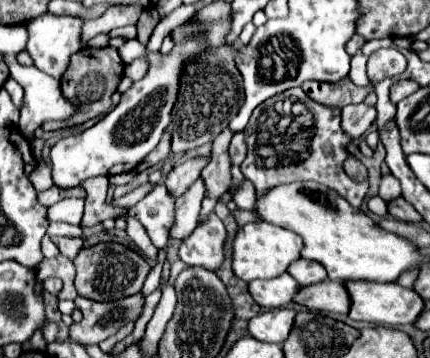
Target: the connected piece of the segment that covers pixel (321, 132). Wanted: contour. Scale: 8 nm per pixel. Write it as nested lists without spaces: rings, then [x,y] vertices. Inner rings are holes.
[[[289,88],[265,104],[253,110],[253,116],[245,128],[247,158],[241,164],[241,172],[253,182],[257,196],[263,196],[279,184],[297,180],[317,180],[349,200],[359,208],[369,192],[369,182],[355,182],[343,170],[343,162],[349,158],[349,138],[341,128],[341,110],[321,106],[313,102],[301,88]]]

